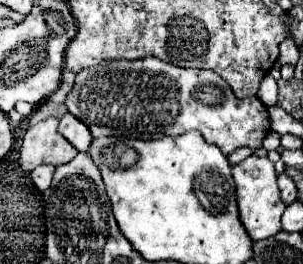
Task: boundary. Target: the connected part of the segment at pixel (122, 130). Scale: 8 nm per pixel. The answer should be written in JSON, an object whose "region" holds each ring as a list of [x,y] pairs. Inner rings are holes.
{"region":[[[156,57],[110,61],[98,65],[98,69],[80,69],[74,87],[66,95],[66,107],[90,129],[92,137],[162,139],[196,129],[206,143],[216,145],[224,155],[238,147],[262,147],[262,139],[270,131],[268,111],[258,97],[238,99],[220,75],[174,67]]]}

